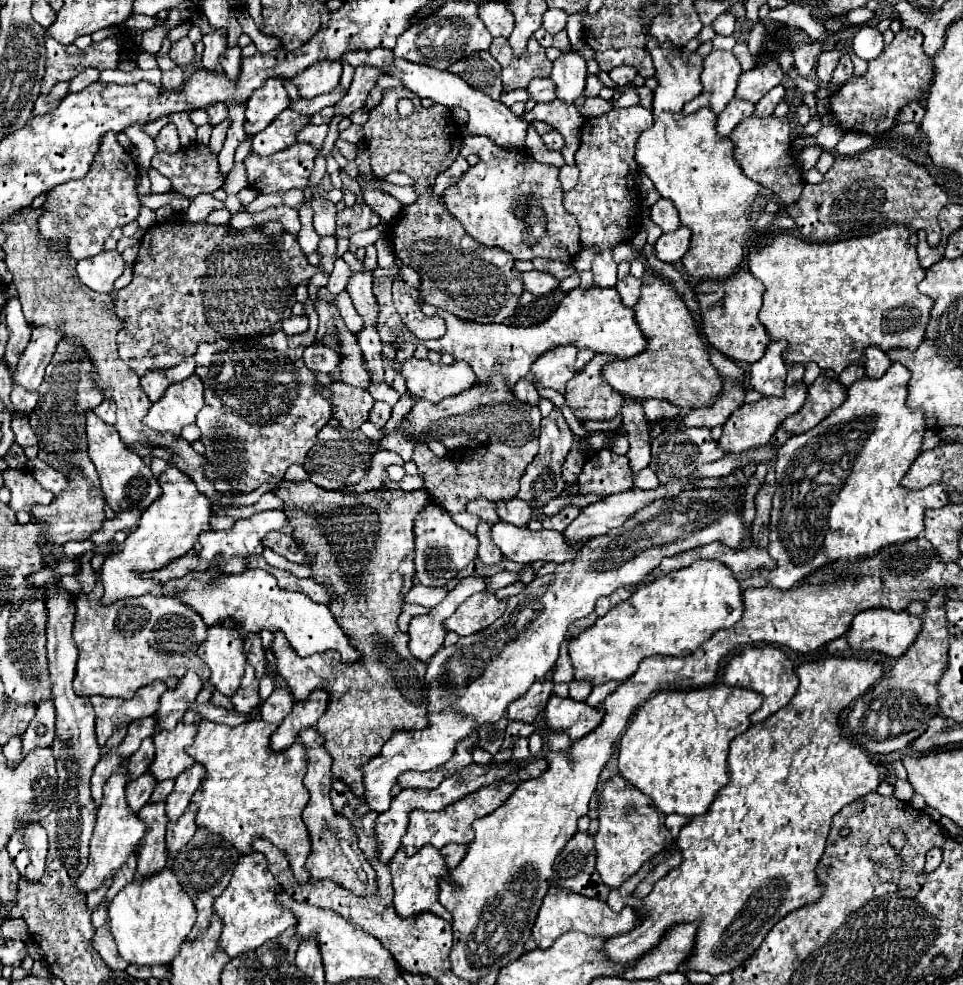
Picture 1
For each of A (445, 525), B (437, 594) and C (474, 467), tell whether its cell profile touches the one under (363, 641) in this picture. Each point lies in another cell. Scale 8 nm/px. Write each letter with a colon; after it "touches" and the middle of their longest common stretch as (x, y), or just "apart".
A: touches (414, 538)
B: touches (407, 592)
C: touches (431, 494)

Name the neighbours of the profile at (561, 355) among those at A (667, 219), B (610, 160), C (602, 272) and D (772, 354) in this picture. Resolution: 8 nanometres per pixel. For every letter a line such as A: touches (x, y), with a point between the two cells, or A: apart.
A: apart
B: apart
C: apart
D: apart

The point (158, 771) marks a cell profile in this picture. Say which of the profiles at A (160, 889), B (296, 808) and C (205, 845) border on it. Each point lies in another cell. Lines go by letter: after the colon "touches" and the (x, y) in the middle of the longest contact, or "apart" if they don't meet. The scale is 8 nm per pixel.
A: apart
B: touches (190, 745)
C: apart

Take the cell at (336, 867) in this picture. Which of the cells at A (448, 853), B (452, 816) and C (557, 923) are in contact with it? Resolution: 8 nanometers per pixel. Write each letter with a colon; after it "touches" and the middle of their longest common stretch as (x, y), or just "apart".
A: apart
B: apart
C: apart

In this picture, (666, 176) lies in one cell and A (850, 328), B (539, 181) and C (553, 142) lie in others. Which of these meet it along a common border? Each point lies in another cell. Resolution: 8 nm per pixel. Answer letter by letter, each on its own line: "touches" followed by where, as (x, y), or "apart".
A: touches (762, 247)
B: apart
C: apart

